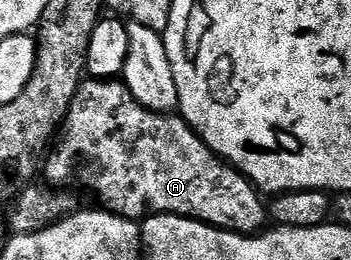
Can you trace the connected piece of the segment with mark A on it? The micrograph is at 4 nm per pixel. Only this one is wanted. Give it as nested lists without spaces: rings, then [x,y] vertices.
[[[87,79],[79,86],[75,93],[73,103],[67,112],[67,120],[61,126],[58,134],[59,150],[47,161],[47,169],[51,172],[51,177],[56,186],[64,191],[80,191],[84,189],[87,193],[96,193],[104,210],[115,213],[119,217],[130,217],[132,219],[146,219],[157,213],[176,213],[178,217],[191,217],[195,221],[203,221],[207,225],[215,225],[218,229],[226,229],[229,233],[246,233],[254,235],[264,228],[269,221],[269,209],[264,198],[260,196],[254,185],[228,162],[224,161],[218,153],[213,152],[210,147],[203,142],[202,137],[183,120],[179,115],[168,115],[166,113],[154,113],[151,109],[138,105],[133,99],[133,95],[127,90],[126,85],[119,79]]]

